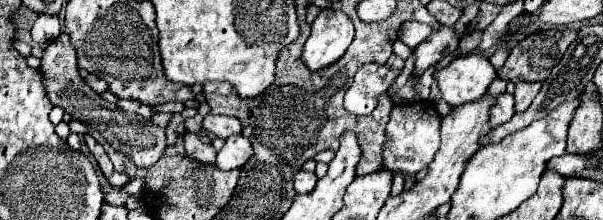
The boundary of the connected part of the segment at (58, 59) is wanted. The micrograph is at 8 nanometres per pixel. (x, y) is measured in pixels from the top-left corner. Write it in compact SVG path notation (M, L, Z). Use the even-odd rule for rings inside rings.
M65 32L59 34L59 38L53 40L45 48L39 70L43 72L43 84L45 84L47 96L53 104L61 106L65 112L69 112L79 122L93 124L113 148L127 150L127 154L133 158L137 167L149 168L161 158L165 151L165 130L159 128L157 124L153 124L151 120L141 118L139 114L123 112L117 104L105 102L99 94L95 94L77 72L75 48L71 46L69 36Z

